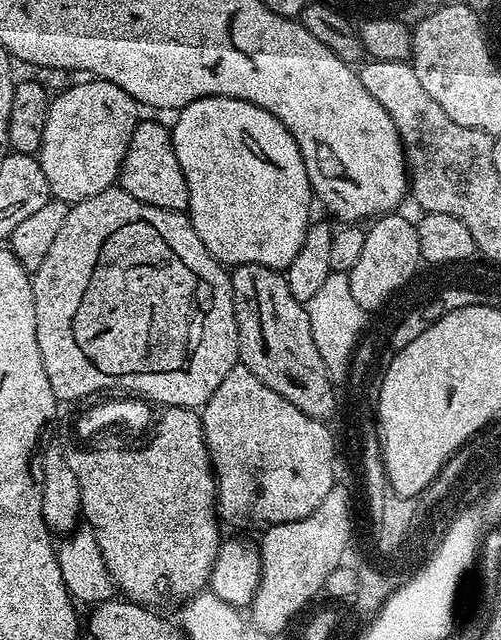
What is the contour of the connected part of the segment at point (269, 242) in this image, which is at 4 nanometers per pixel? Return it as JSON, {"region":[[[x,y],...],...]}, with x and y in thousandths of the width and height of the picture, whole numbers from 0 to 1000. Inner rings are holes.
{"region":[[[467,152],[393,155],[357,172],[351,183],[353,191],[341,195],[341,206],[349,230],[349,248],[357,248],[357,261],[365,261],[365,273],[373,280],[373,298],[377,300],[373,338],[377,347],[389,355],[397,373],[405,373],[413,392],[421,392],[421,398],[431,408],[441,409],[451,417],[523,414],[555,423],[575,422],[577,414],[589,405],[589,398],[597,398],[597,386],[605,386],[609,378],[609,369],[621,350],[617,331],[623,330],[625,320],[629,322],[629,309],[621,286],[613,280],[613,261],[605,255],[605,242],[597,236],[589,217],[573,205],[573,198],[565,198],[565,192],[557,192],[557,186],[549,186],[549,180],[541,180],[525,167],[479,158]]]}

